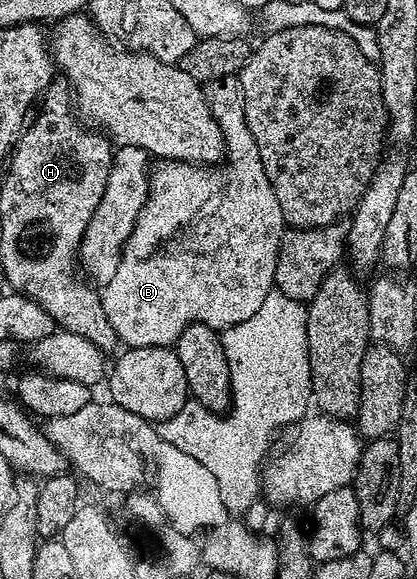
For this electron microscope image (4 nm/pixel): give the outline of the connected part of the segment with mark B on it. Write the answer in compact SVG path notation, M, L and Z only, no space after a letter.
M228 76L222 80L214 80L207 88L207 99L209 109L219 122L219 130L223 130L225 139L225 159L216 166L206 166L203 164L188 164L182 160L161 160L154 163L151 168L151 179L149 181L149 197L131 230L131 234L125 240L125 245L121 247L121 261L119 270L115 270L115 278L107 282L100 289L101 301L103 302L103 314L107 314L107 319L115 329L118 341L125 348L142 348L143 346L163 346L168 348L176 345L179 334L187 330L187 326L192 324L206 324L218 330L224 330L235 326L239 322L247 322L259 306L263 306L263 298L274 291L275 266L279 258L279 246L281 245L281 235L287 230L283 210L279 210L279 198L275 198L275 190L267 178L267 170L263 170L263 158L259 158L259 146L255 146L255 138L251 138L251 130L247 130L247 118L243 110L243 94L237 76Z

